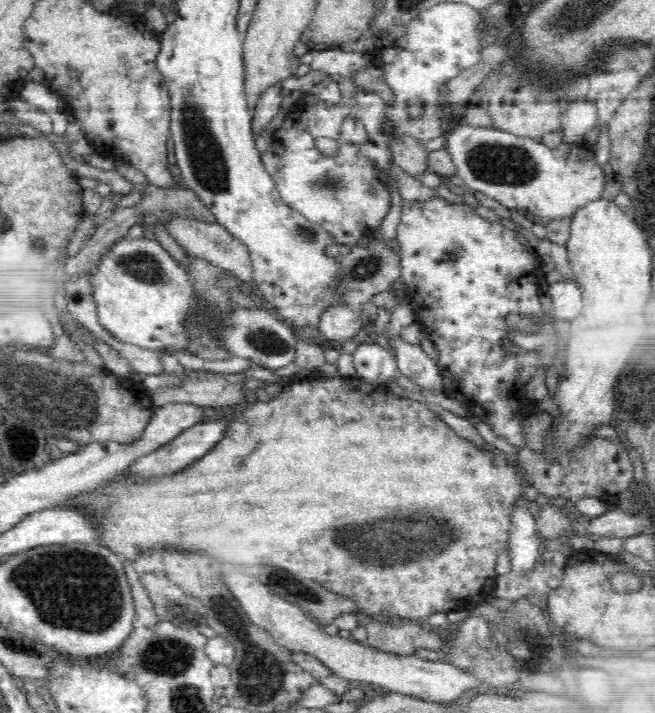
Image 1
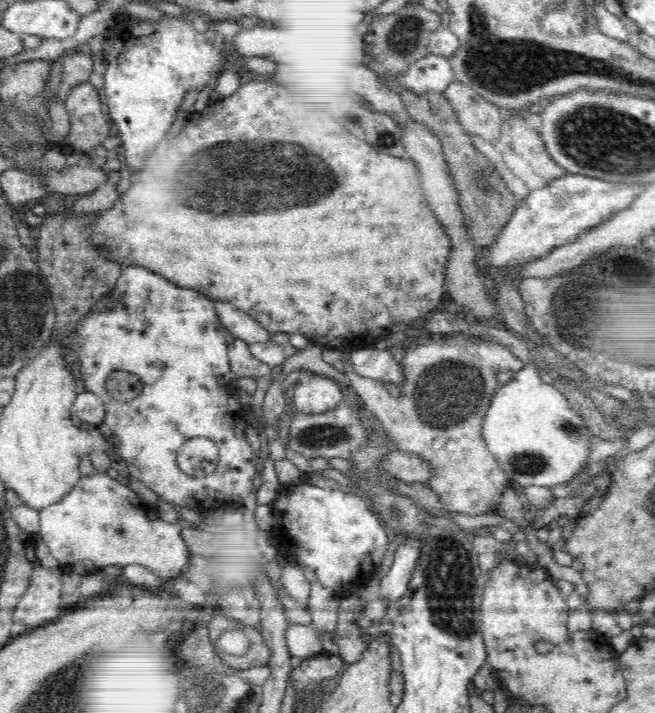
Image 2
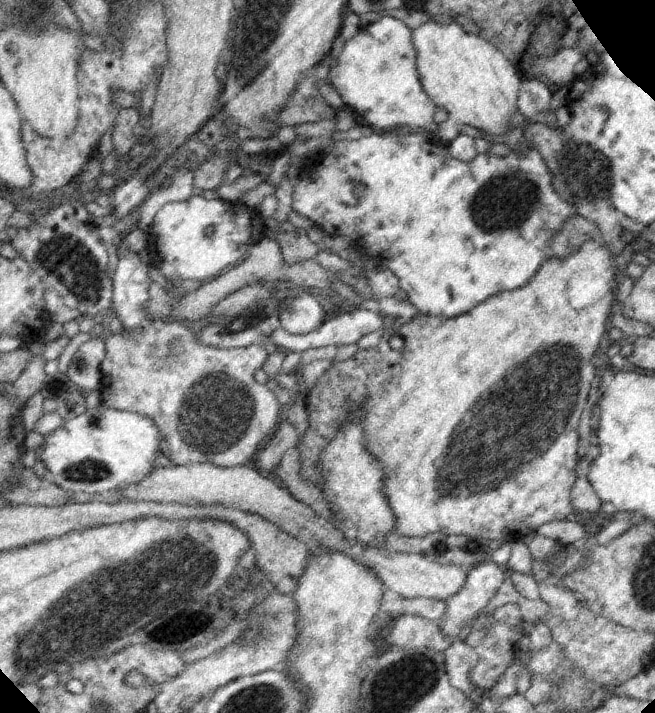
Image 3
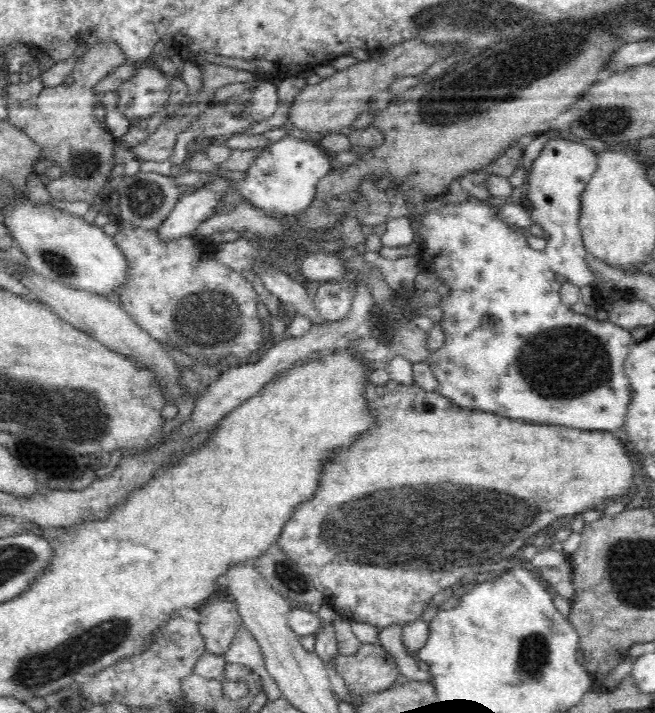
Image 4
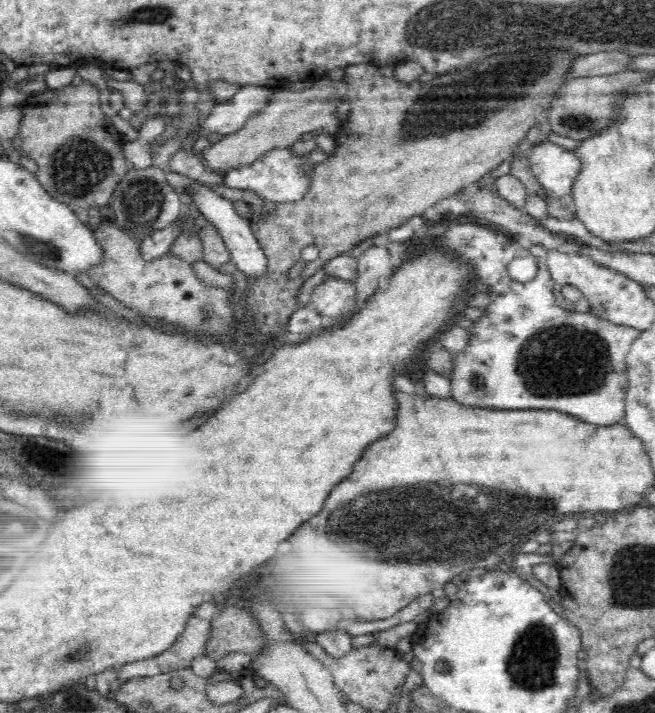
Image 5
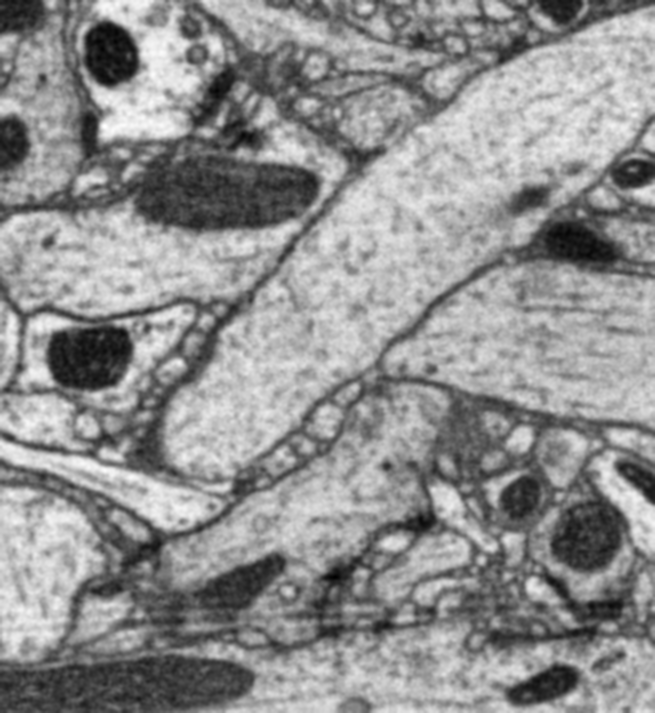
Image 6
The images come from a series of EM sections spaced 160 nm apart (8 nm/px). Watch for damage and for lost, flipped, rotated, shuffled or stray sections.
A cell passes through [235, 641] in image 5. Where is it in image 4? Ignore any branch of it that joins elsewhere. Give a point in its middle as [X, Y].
[221, 621]

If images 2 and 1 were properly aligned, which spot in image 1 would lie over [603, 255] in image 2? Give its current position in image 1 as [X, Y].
[55, 465]

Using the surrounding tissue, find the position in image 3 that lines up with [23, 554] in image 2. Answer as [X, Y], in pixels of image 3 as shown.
[409, 3]

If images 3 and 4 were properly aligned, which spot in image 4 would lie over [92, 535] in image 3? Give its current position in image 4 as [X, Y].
[33, 328]

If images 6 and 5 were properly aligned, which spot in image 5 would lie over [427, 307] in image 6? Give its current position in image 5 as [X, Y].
[227, 404]

